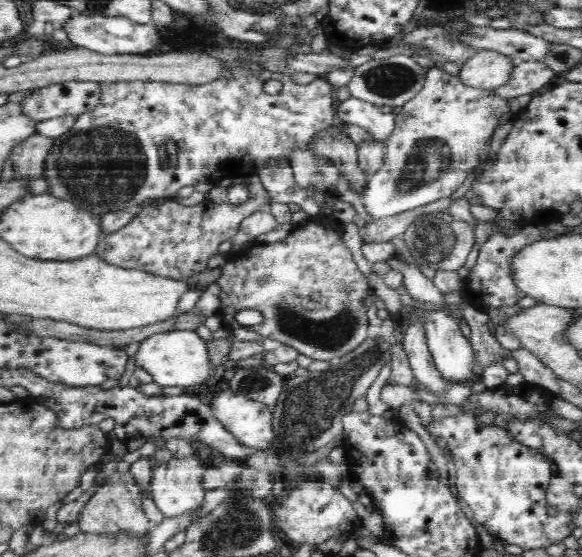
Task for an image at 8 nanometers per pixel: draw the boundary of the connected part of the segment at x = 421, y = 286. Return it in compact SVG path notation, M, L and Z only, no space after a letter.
M400 257L388 260L394 270L403 274L403 284L410 289L411 296L417 296L424 302L432 302L444 309L444 293L440 292L432 280L425 277L418 267L404 262Z

